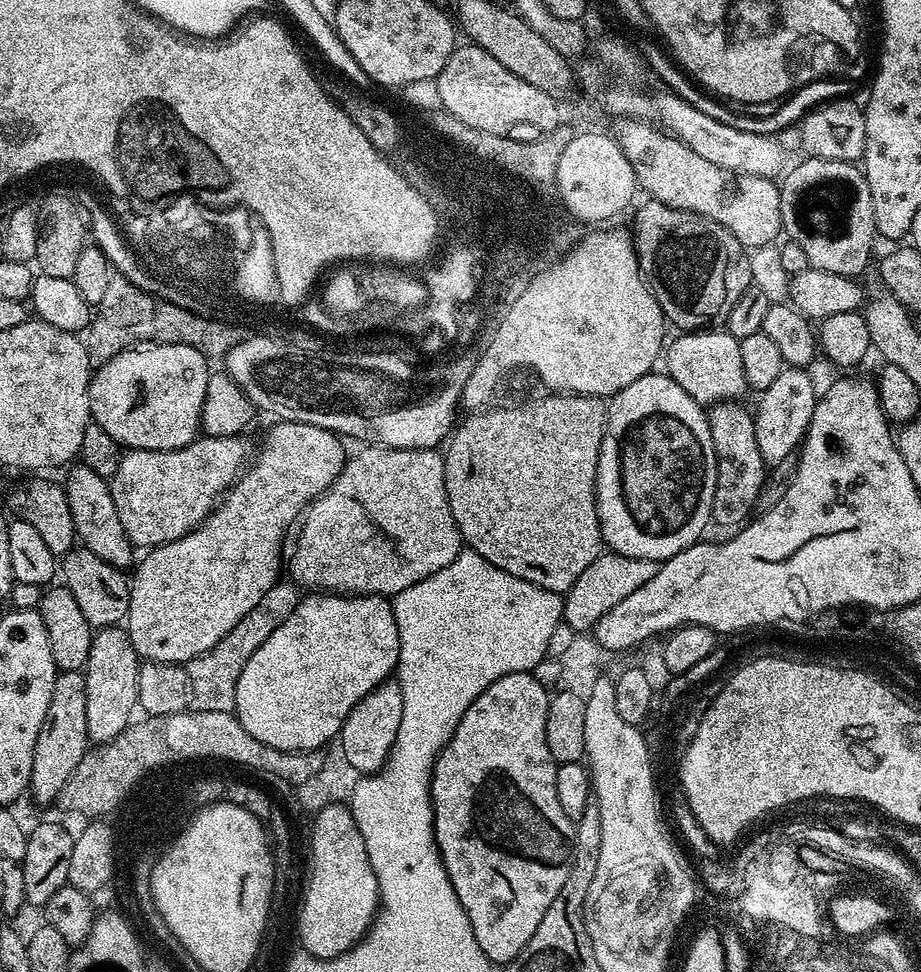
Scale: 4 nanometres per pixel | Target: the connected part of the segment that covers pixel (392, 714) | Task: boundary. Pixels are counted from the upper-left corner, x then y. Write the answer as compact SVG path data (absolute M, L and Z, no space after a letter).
M389 678L374 690L363 696L350 710L340 728L338 744L341 744L342 755L350 762L358 774L377 772L388 760L388 751L394 744L398 734L398 726L402 722L402 690L400 681Z

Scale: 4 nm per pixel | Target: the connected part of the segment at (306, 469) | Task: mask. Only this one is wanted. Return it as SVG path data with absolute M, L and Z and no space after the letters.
M280 420L276 422L276 425L269 430L268 437L265 438L264 445L261 446L260 453L256 456L256 464L249 463L241 471L232 487L224 493L216 507L208 513L205 520L193 532L188 532L185 536L178 538L174 542L155 545L151 550L143 553L144 561L141 564L139 561L135 565L134 571L130 576L132 593L130 594L130 606L128 607L126 617L126 631L130 642L134 646L137 657L154 664L187 665L189 660L193 660L196 656L201 656L203 652L210 650L222 638L226 638L226 634L230 634L230 630L234 630L234 626L238 626L238 622L242 622L242 618L246 618L246 614L250 614L265 603L263 601L264 595L275 586L280 572L282 576L282 552L280 556L279 548L280 543L284 540L284 535L288 532L288 527L292 523L293 527L301 519L304 509L316 497L321 496L336 481L336 475L344 469L346 455L344 456L344 448L340 443L342 443L341 437L329 428L319 428L313 424L300 424L296 420Z

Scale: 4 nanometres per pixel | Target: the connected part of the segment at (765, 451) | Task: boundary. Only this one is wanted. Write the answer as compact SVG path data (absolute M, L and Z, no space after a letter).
M785 367L782 374L778 374L778 378L774 378L774 382L770 382L770 386L764 392L759 393L760 405L754 408L754 434L757 438L758 454L764 459L765 465L780 464L788 455L795 453L799 449L804 436L808 432L810 426L810 418L814 414L814 406L818 399L818 388L812 385L812 380L808 377L809 373L803 368Z

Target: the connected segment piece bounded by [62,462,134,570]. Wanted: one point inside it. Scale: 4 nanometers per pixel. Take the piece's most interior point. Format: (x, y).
(96, 522)

